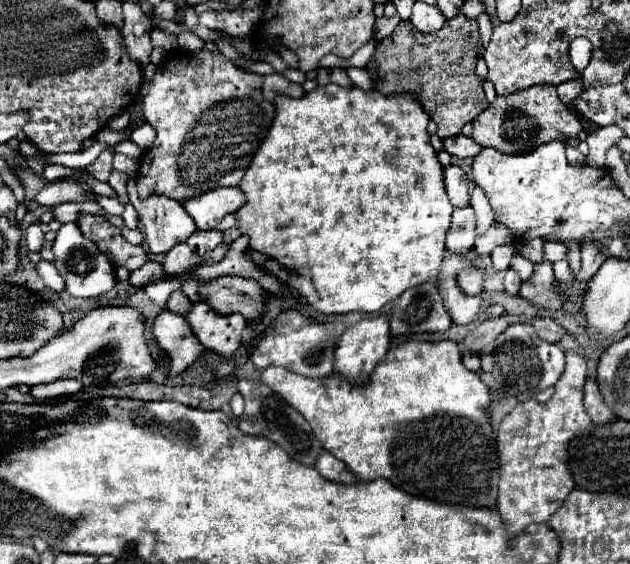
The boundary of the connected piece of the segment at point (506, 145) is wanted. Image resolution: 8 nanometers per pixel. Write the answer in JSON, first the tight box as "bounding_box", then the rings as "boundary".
{"bounding_box":[473,85,583,153],"boundary":[[[533,85],[531,89],[497,97],[473,121],[473,139],[483,147],[493,147],[503,153],[529,153],[533,147],[547,141],[567,141],[569,137],[579,137],[581,131],[583,127],[577,115],[569,109],[569,105],[559,101],[555,85]]]}

